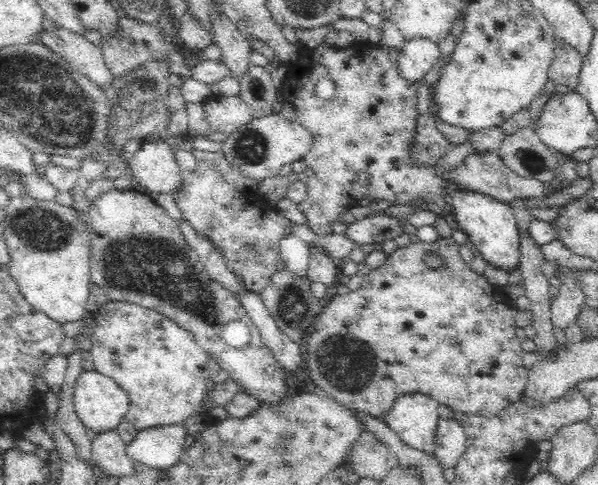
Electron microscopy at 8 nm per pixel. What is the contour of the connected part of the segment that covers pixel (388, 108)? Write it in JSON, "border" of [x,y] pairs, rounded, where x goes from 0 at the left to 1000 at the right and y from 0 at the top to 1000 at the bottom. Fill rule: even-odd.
{"border":[[[538,87],[522,107],[505,107],[495,126],[482,132],[482,167],[470,179],[473,208],[485,210],[495,225],[497,245],[525,278],[527,297],[507,324],[508,334],[527,351],[528,367],[515,373],[515,404],[498,419],[498,429],[515,456],[515,468],[537,487],[555,482],[552,462],[569,456],[577,433],[597,419],[607,419],[610,408],[635,412],[662,421],[662,425],[699,425],[699,431],[714,433],[732,447],[761,445],[759,427],[749,414],[749,400],[756,388],[784,392],[796,400],[808,400],[839,421],[851,423],[863,406],[906,408],[910,402],[931,396],[938,390],[936,371],[928,369],[920,379],[906,379],[890,367],[873,367],[856,353],[834,313],[789,313],[776,326],[776,334],[753,355],[732,355],[729,342],[711,338],[694,326],[696,307],[692,285],[697,278],[697,167],[682,167],[674,161],[666,136],[669,101],[656,95],[597,95],[584,91],[564,99]],[[535,161],[548,161],[559,173],[559,198],[543,208],[530,198],[528,171]],[[599,359],[612,359],[614,369],[600,369]]]}

